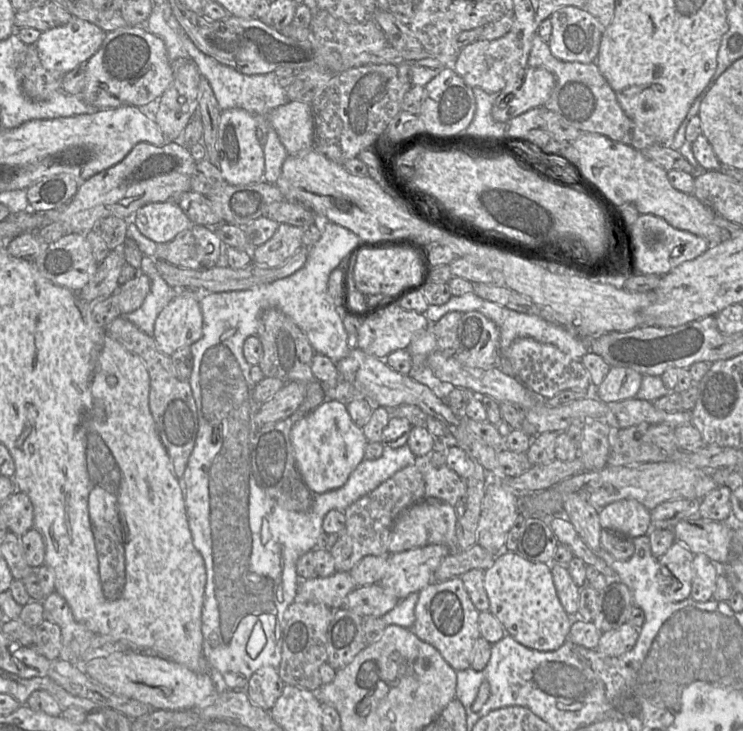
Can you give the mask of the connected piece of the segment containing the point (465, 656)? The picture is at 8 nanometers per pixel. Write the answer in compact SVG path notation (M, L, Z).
M461 577L432 582L418 594L413 632L435 647L455 671L470 668L475 643L481 636L478 625L480 612L471 601Z

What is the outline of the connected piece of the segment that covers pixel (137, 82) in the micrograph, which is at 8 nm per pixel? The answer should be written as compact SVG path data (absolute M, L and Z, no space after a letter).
M125 26L107 32L98 51L86 62L86 84L79 95L98 109L144 106L160 98L174 79L164 41L144 26Z

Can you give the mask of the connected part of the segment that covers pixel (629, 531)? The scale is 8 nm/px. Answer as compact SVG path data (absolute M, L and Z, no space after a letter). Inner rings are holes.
M619 500L613 502L602 509L599 510L599 523L602 529L609 530L615 533L620 533L622 535L617 535L617 537L622 537L624 539L635 539L637 537L648 535L650 532L650 510L645 508L642 504L638 503L636 500Z

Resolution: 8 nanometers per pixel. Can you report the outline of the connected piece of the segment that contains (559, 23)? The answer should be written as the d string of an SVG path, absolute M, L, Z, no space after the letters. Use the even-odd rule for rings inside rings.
M560 7L549 17L552 31L549 49L565 62L589 64L596 61L604 27L583 8Z

